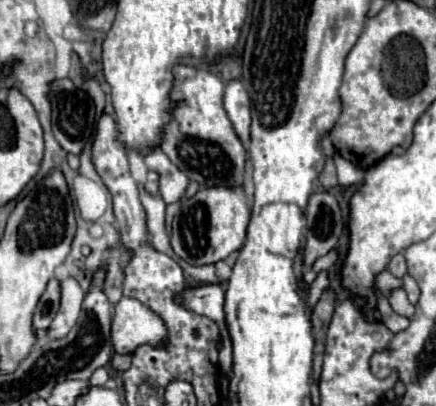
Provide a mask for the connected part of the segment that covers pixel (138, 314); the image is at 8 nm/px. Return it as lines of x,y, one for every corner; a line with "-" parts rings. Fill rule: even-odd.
122,298
116,304
116,316
112,322
112,344
118,354
134,352
138,346
148,344
152,348
166,346
168,328
166,322
136,298

